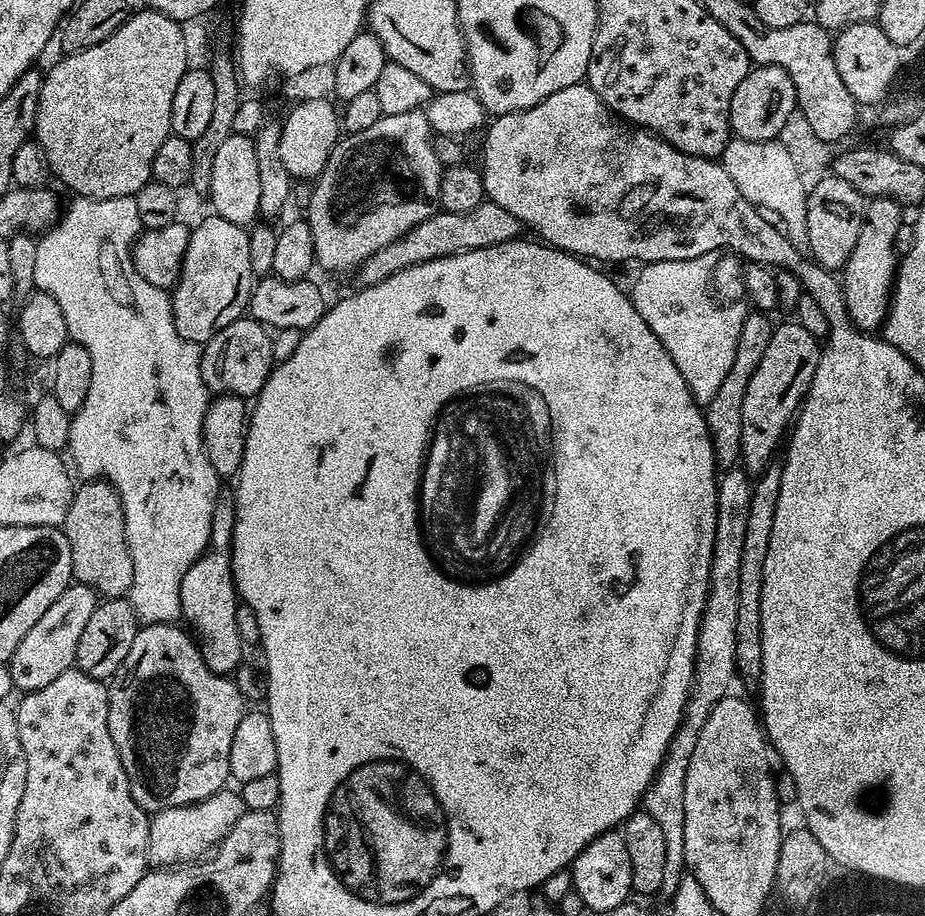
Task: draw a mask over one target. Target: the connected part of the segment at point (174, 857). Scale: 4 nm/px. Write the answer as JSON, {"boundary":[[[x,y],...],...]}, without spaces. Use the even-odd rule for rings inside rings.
{"boundary":[[[221,790],[196,804],[183,804],[155,813],[150,820],[148,859],[156,866],[191,864],[207,857],[246,810],[239,791]]]}

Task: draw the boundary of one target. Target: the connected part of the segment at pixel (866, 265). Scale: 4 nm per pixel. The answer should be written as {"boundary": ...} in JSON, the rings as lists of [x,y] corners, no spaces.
{"boundary":[[[873,196],[864,205],[864,225],[862,234],[842,269],[844,285],[844,308],[848,319],[860,330],[876,330],[888,319],[888,309],[892,303],[892,290],[896,287],[898,253],[896,239],[902,223],[902,206],[889,196]]]}

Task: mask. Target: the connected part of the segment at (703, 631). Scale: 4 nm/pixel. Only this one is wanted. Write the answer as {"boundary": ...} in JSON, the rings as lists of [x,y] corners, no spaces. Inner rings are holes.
{"boundary":[[[737,466],[719,473],[716,481],[716,525],[714,526],[714,554],[712,573],[708,583],[708,605],[700,619],[698,642],[696,643],[696,669],[692,675],[692,688],[688,692],[688,705],[684,707],[684,717],[680,729],[672,739],[668,755],[652,787],[642,801],[643,811],[650,813],[662,826],[666,834],[666,874],[662,878],[660,892],[672,897],[680,877],[685,875],[683,850],[683,787],[690,756],[697,745],[699,731],[706,725],[711,708],[724,696],[737,679],[734,658],[734,621],[738,615],[738,566],[742,562],[742,541],[746,535],[746,514],[750,514],[750,494],[753,481],[743,467]]]}

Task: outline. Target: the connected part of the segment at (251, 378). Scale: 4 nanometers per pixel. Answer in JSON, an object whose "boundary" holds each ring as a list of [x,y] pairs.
{"boundary":[[[241,318],[222,326],[214,338],[203,345],[200,353],[202,382],[209,393],[228,393],[243,398],[255,398],[272,372],[272,340],[269,329],[251,318]]]}

